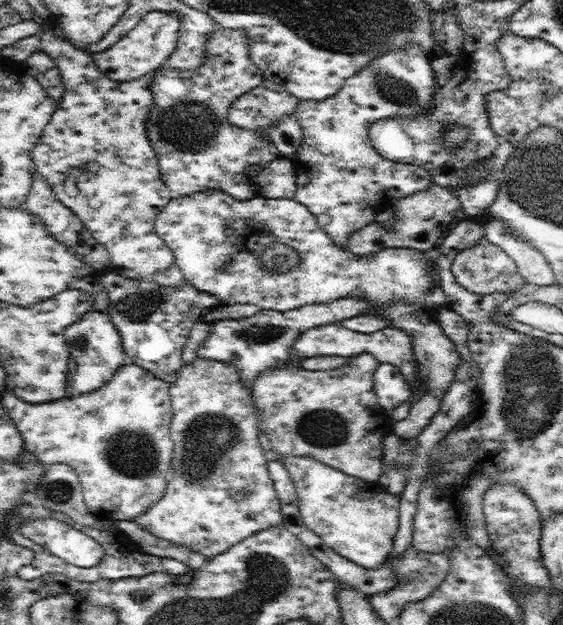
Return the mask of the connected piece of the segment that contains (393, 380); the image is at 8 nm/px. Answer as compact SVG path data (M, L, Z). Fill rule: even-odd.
M379 364L373 374L373 392L377 396L377 404L391 414L393 408L397 408L403 402L409 402L411 398L411 386L395 368L393 364Z

